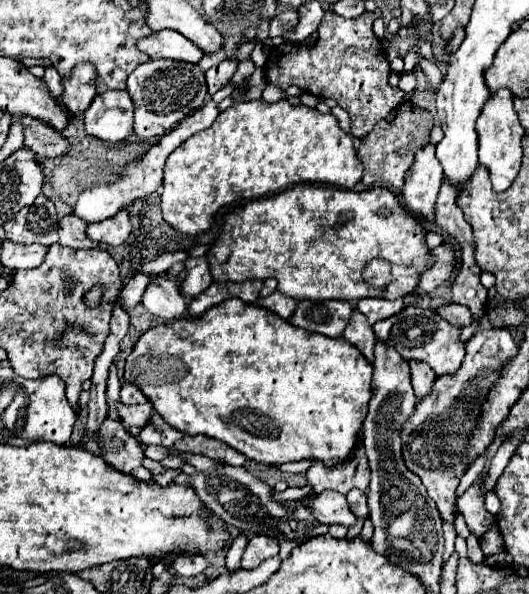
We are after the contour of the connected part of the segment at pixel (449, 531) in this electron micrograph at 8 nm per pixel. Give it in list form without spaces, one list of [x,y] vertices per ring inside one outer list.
[[[445,524],[443,526],[443,536],[445,536],[445,552],[443,552],[443,564],[451,558],[451,554],[455,552],[455,548],[453,548],[453,542],[455,542],[455,526],[453,524]]]

